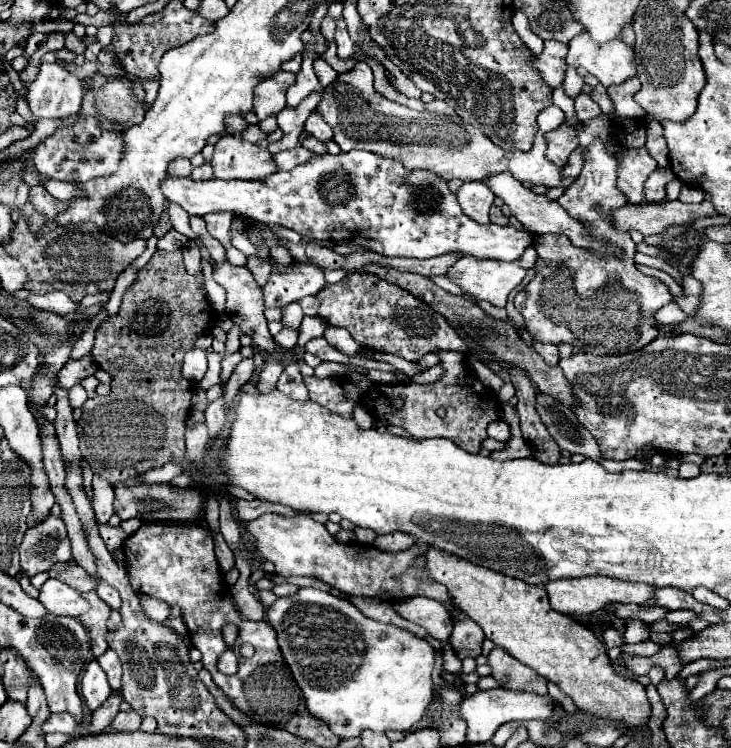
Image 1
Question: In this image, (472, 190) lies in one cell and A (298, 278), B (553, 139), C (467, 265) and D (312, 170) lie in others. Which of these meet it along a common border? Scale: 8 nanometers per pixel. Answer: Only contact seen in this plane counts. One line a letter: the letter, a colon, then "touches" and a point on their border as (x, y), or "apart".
A: apart
B: apart
C: apart
D: touches (466, 213)

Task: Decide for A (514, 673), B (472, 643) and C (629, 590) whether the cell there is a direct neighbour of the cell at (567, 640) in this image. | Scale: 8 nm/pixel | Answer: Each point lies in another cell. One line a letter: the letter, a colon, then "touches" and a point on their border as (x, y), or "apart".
A: touches (520, 661)
B: touches (473, 621)
C: touches (558, 610)

